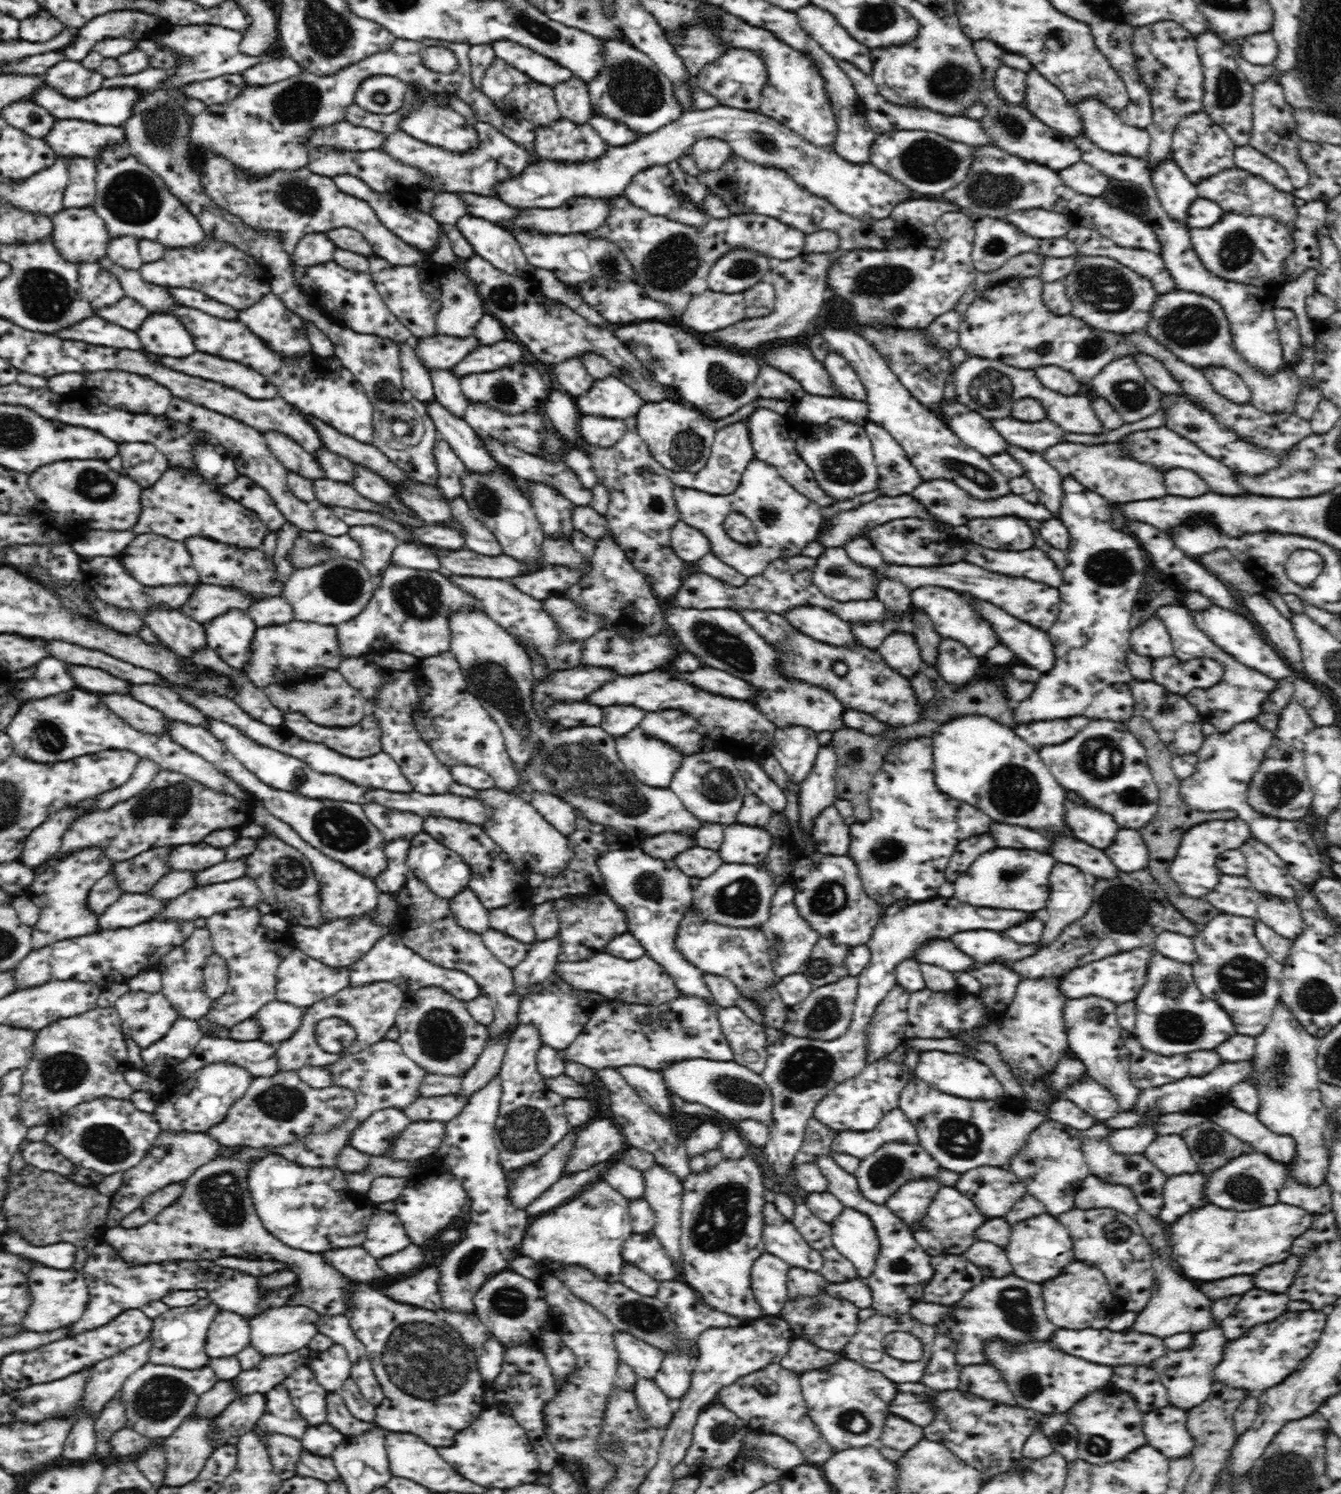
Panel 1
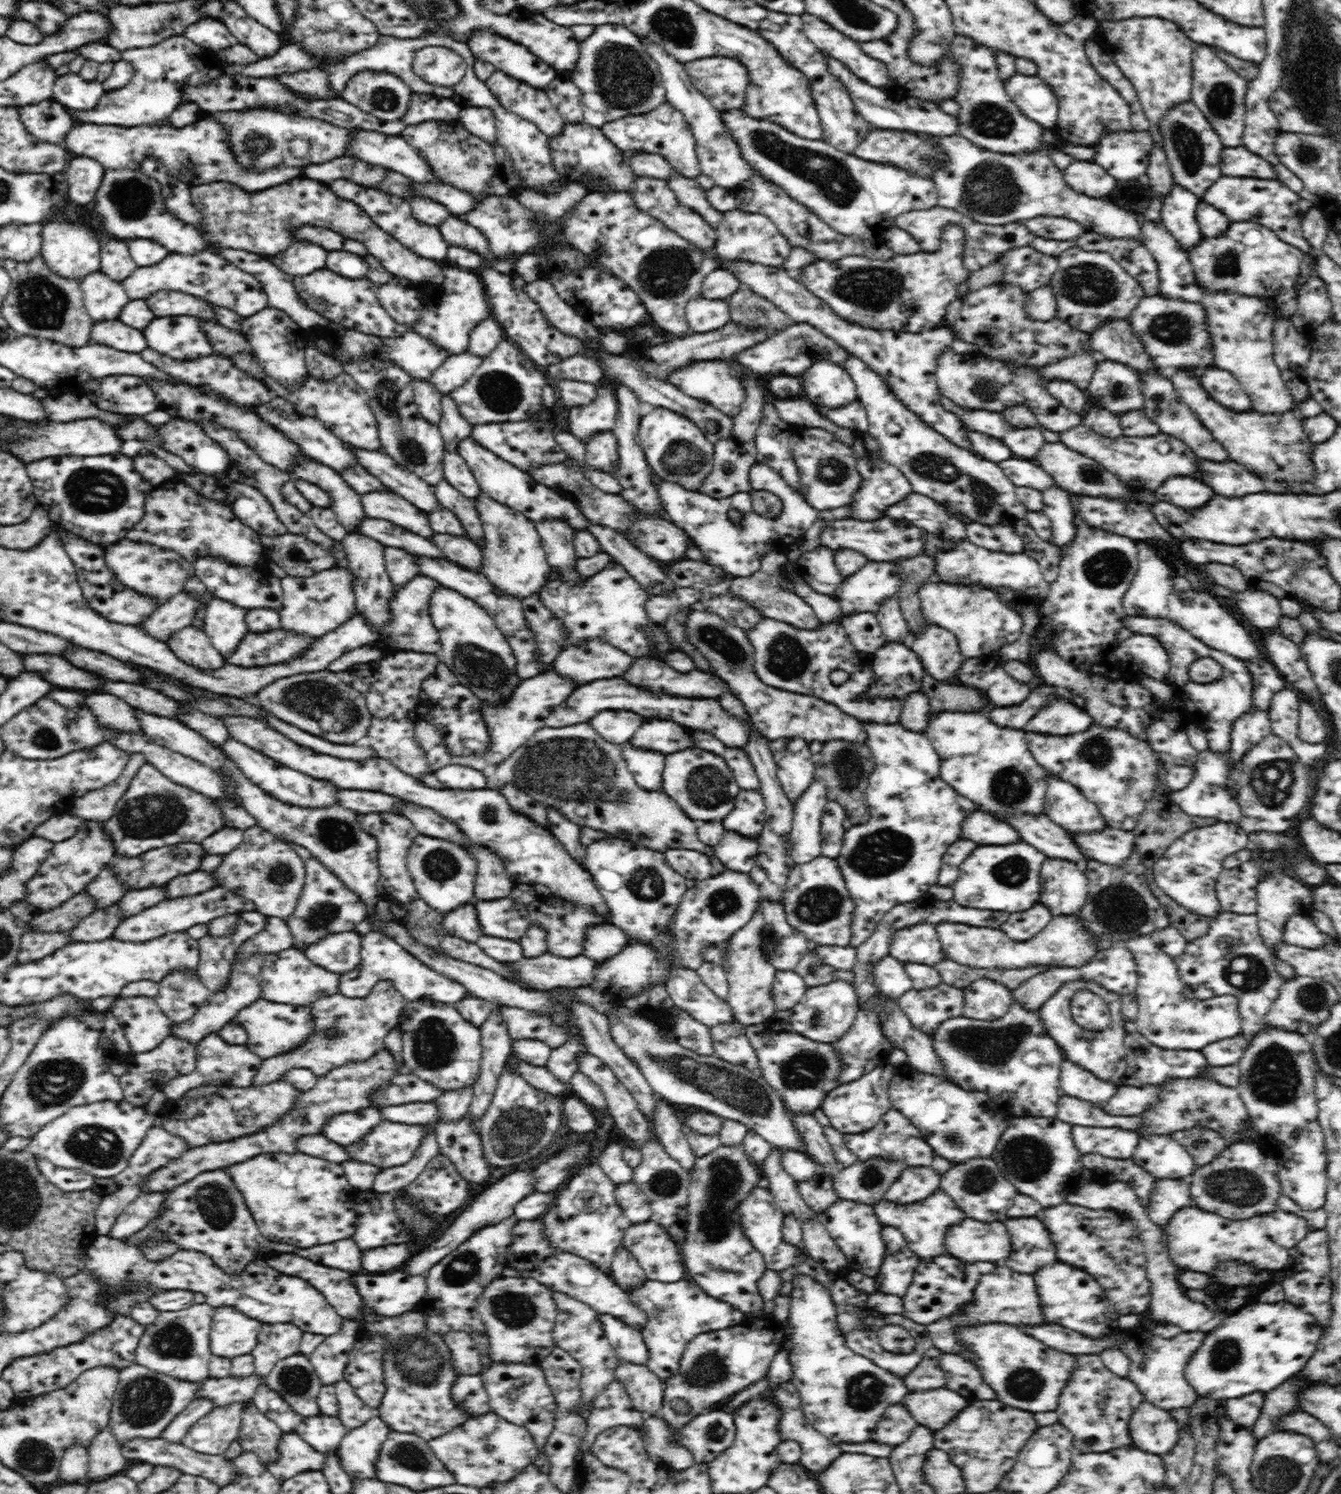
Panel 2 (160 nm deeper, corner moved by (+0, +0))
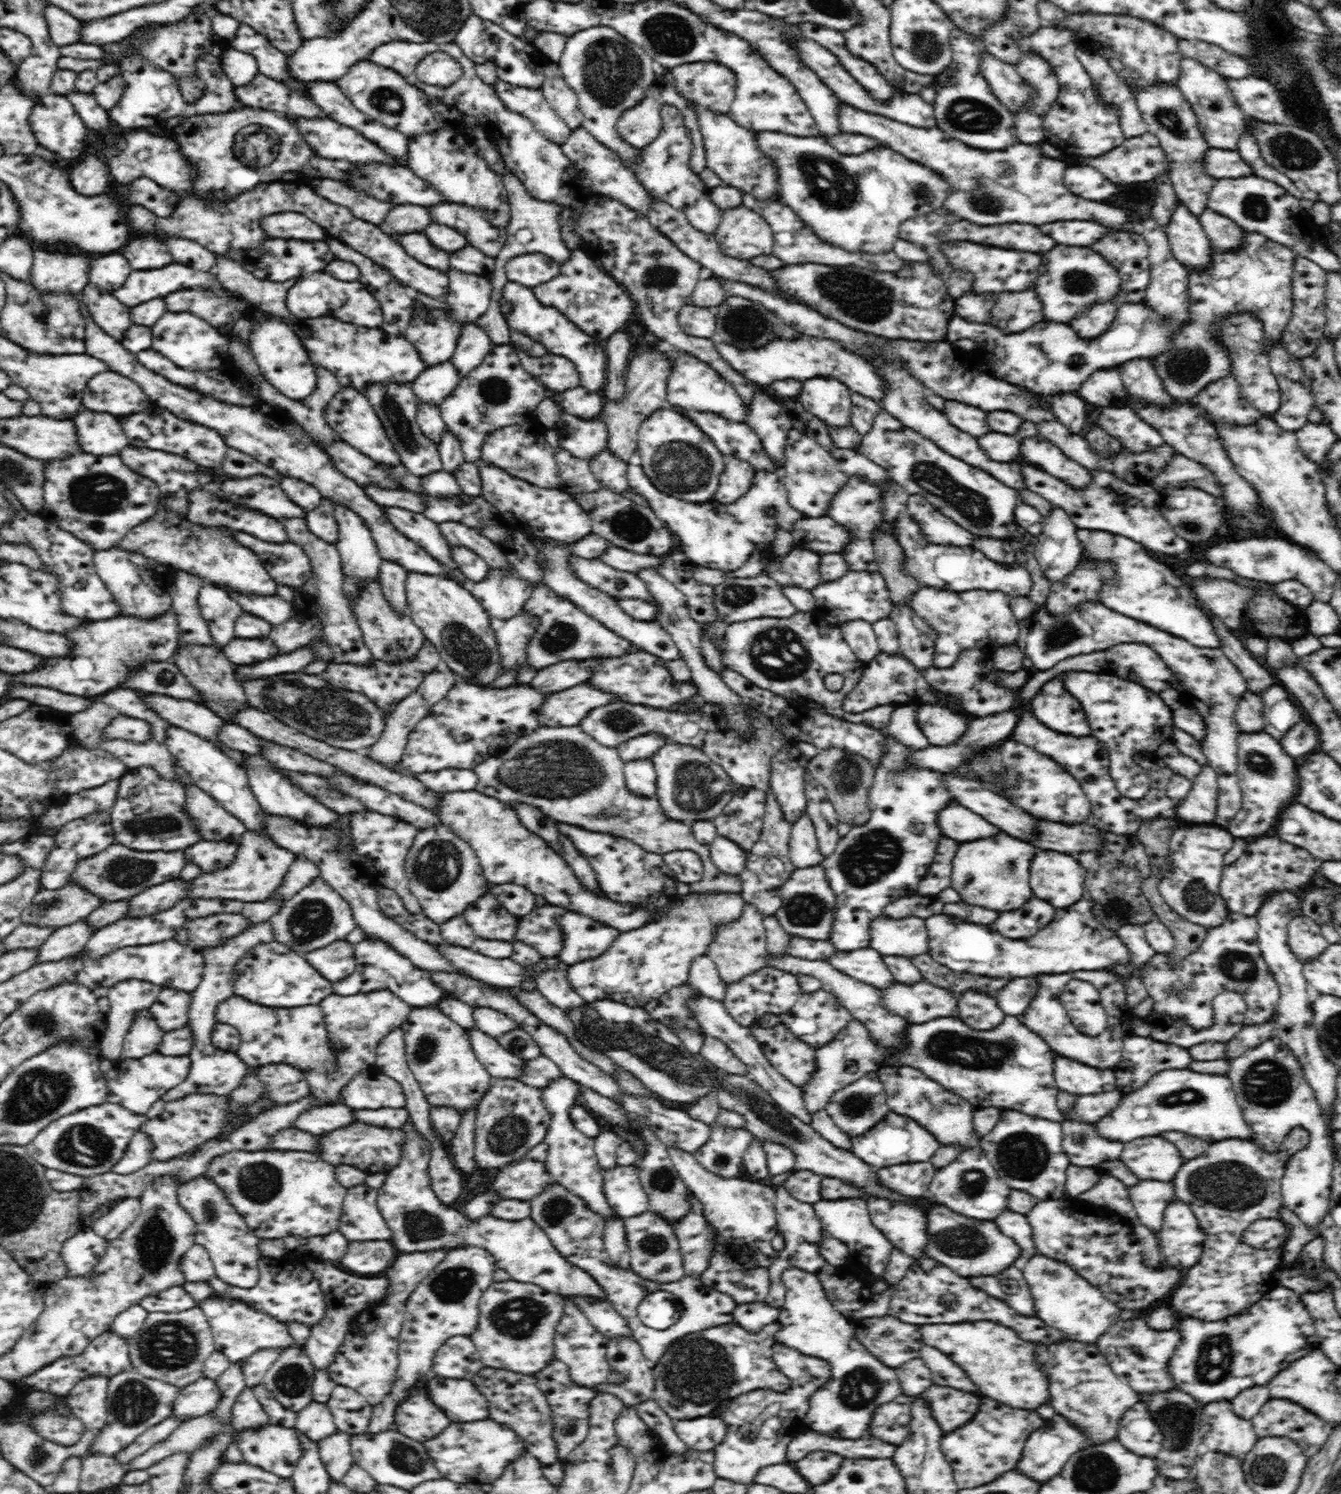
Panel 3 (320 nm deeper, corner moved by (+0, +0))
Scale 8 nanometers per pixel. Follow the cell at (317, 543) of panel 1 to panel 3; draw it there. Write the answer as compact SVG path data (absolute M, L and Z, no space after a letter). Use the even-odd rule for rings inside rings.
M238 531L236 534L232 533L231 537L258 555L270 578L277 584L301 587L312 574L309 556L290 540L282 544L272 544Z

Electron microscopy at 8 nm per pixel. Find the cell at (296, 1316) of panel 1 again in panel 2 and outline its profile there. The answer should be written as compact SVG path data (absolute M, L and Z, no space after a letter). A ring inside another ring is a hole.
M264 1322L258 1332L258 1342L251 1352L255 1366L253 1374L265 1377L279 1360L300 1353L302 1333L303 1330L290 1322L286 1324Z

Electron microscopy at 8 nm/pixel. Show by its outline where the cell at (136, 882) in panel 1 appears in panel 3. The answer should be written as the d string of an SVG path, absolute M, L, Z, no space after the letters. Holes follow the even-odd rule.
M77 884L56 890L41 888L31 903L21 912L22 925L39 925L58 929L85 920L103 902Z

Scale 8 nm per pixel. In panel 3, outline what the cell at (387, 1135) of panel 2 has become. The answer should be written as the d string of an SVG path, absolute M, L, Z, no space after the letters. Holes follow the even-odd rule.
M354 1122L354 1124L348 1124L348 1128L340 1128L326 1136L318 1137L318 1141L320 1141L320 1152L317 1156L322 1161L334 1166L351 1165L370 1174L387 1173L394 1166L398 1166L406 1137L401 1129L382 1129Z

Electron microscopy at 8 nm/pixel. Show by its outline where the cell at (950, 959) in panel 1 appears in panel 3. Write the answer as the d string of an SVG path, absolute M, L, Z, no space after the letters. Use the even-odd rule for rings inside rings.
M883 914L870 924L869 946L886 956L915 957L929 952L926 924L920 918L909 917L900 920L886 918Z

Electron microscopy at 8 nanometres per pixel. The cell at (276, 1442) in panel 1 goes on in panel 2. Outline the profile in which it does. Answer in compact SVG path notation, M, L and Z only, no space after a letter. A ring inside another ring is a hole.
M248 1401L243 1410L237 1438L243 1450L256 1453L260 1464L273 1463L279 1457L278 1443L281 1434L279 1426L260 1412L252 1401Z

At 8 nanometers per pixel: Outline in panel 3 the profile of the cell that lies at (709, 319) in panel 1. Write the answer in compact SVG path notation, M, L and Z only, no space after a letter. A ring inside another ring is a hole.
M693 305L684 306L679 311L677 321L686 334L705 339L714 337L716 319L713 308L706 309L706 307L700 308Z

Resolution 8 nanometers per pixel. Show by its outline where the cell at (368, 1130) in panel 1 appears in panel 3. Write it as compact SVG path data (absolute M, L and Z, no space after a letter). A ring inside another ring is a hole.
M342 1102L310 1107L298 1117L294 1127L318 1138L340 1128L348 1128L348 1124L354 1122L358 1121L353 1115L353 1109Z

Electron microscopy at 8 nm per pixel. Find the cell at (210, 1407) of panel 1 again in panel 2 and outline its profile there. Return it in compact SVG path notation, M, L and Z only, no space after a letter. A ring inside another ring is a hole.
M208 1399L192 1400L188 1407L176 1415L159 1437L164 1438L166 1442L179 1442L193 1424L214 1408L216 1405Z

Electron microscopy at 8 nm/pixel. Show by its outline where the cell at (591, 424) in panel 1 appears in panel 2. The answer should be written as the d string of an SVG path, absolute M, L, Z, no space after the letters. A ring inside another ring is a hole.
M612 430L596 432L586 443L585 461L594 470L614 474L618 462L617 439Z

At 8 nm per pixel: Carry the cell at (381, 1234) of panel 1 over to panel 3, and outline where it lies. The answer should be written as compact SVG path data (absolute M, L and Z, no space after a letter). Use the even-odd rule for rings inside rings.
M365 1184L346 1192L339 1226L348 1240L390 1241L393 1235L378 1208L378 1190Z

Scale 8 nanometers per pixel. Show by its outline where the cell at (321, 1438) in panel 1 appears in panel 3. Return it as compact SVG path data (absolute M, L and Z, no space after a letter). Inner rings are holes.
M316 1401L310 1402L297 1412L294 1428L318 1444L322 1439L338 1431L330 1408L327 1404Z

